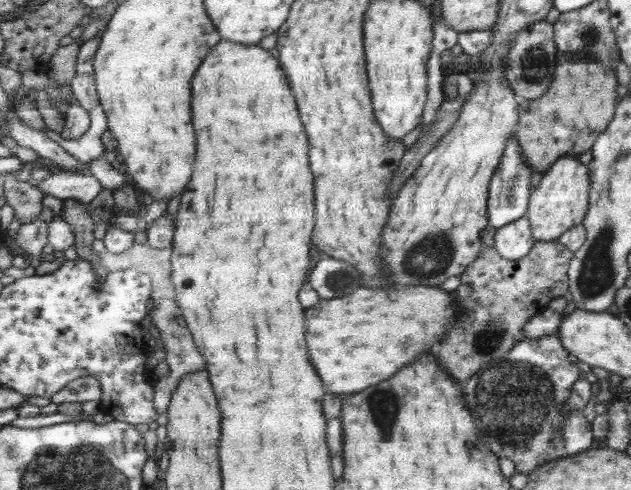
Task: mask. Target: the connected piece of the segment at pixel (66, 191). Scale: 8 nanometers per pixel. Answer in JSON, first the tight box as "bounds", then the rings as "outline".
{"bounds":[37,170,103,204],"outline":[[[62,170],[51,173],[45,179],[39,181],[37,188],[43,195],[53,196],[62,200],[75,199],[88,204],[93,201],[103,186],[91,173]]]}

